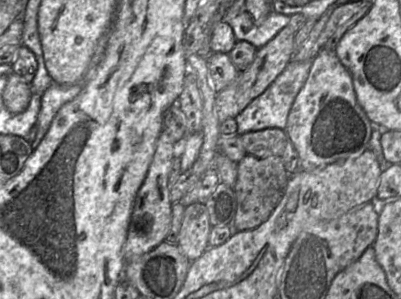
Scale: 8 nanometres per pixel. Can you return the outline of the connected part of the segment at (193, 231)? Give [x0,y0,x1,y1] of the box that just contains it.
[175,203,211,261]

